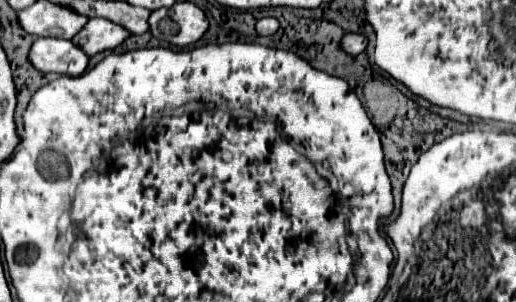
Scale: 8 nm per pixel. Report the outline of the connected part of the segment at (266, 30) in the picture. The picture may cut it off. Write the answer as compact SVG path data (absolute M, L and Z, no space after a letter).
M262 18L256 24L256 30L260 36L272 36L278 30L278 20L276 18Z

